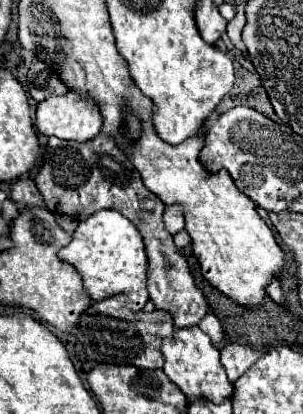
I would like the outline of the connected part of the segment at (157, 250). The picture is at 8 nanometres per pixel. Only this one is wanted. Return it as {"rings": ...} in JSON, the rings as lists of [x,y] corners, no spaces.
{"rings":[[[103,133],[87,143],[61,141],[51,137],[47,143],[43,167],[35,177],[35,185],[43,195],[47,209],[53,213],[69,215],[79,221],[101,209],[113,209],[125,215],[139,229],[145,241],[145,251],[149,257],[149,299],[155,303],[155,309],[171,313],[175,329],[193,327],[203,319],[203,315],[209,311],[207,301],[195,287],[185,257],[177,251],[173,237],[163,225],[165,205],[143,185],[139,171],[127,159],[127,155],[123,155],[115,139]]]}

